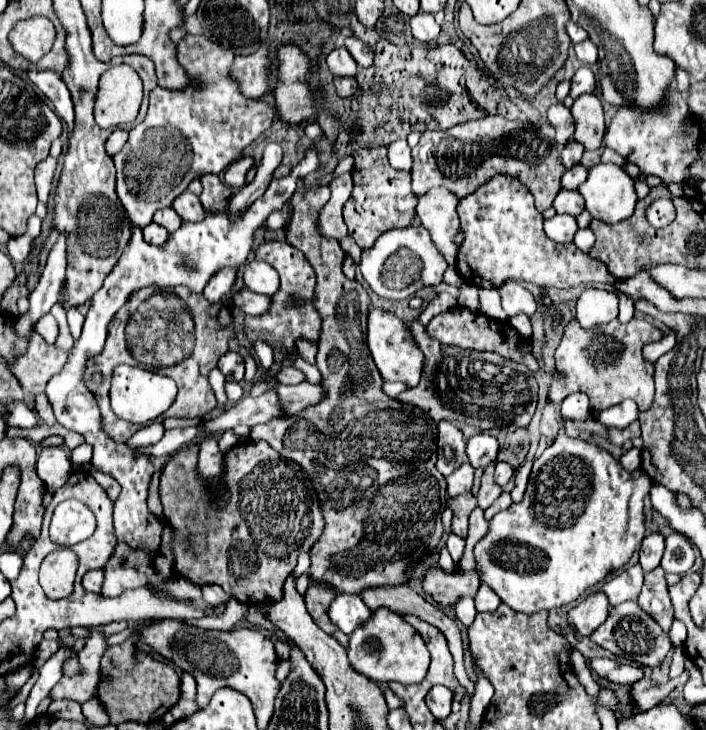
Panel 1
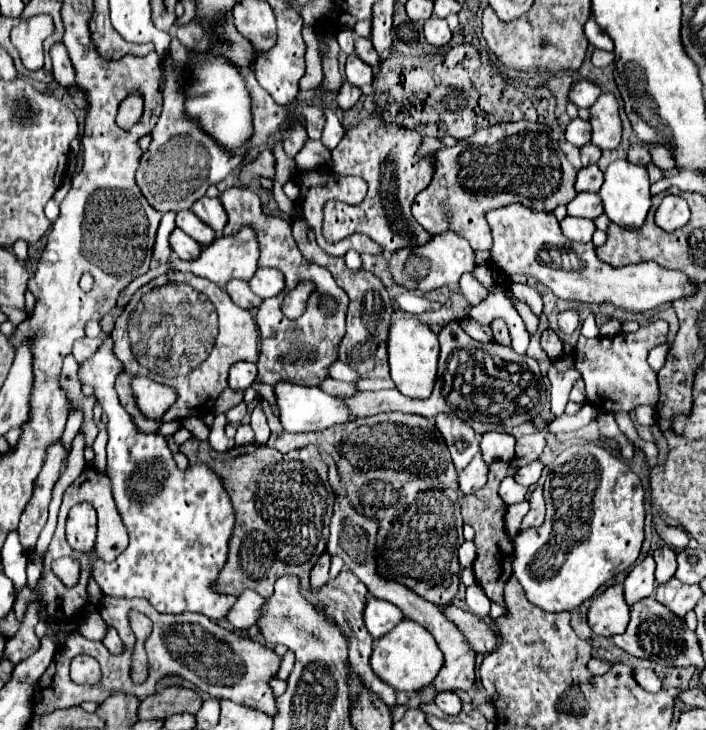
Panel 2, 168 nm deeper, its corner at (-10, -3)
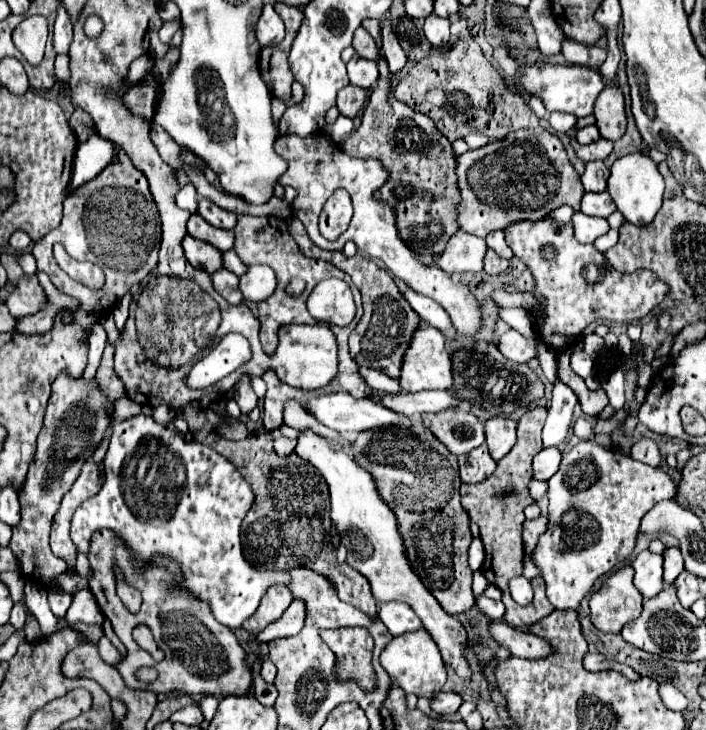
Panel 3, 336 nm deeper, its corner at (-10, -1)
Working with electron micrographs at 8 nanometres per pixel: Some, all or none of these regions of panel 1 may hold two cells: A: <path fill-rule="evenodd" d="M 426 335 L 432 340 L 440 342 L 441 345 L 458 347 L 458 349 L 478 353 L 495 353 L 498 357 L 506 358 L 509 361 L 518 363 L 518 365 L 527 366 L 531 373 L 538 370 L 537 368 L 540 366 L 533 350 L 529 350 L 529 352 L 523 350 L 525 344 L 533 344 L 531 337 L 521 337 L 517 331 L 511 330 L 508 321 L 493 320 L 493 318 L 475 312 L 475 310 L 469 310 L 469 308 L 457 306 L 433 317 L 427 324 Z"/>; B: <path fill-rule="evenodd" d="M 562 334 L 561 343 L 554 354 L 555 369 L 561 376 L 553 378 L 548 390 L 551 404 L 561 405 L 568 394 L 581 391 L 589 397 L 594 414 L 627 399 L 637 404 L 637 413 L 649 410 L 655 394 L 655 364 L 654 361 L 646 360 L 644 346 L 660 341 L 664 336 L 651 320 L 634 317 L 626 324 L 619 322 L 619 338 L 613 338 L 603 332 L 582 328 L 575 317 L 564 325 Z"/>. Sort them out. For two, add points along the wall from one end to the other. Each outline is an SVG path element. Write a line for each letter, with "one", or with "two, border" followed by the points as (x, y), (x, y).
A: one
B: one

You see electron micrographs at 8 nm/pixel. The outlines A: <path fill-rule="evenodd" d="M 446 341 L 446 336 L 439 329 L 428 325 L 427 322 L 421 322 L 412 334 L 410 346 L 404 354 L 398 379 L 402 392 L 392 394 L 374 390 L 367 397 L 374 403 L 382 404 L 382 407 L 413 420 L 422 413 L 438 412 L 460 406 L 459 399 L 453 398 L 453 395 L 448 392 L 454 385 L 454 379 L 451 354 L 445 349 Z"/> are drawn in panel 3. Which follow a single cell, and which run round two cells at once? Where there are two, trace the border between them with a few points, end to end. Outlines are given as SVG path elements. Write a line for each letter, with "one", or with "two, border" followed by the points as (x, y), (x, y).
A: two, border (447, 390), (424, 389), (417, 392), (402, 392)

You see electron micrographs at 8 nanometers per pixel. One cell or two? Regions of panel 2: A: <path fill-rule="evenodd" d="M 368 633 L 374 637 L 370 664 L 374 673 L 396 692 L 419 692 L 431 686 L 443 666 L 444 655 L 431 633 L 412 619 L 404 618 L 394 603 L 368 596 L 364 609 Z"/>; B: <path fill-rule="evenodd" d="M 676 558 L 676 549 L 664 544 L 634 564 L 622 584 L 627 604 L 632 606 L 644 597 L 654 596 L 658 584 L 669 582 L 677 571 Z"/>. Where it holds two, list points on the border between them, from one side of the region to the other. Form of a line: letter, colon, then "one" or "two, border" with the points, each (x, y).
A: two, border (404, 619), (389, 632), (374, 640)
B: two, border (652, 555), (655, 564), (653, 573), (657, 584)

